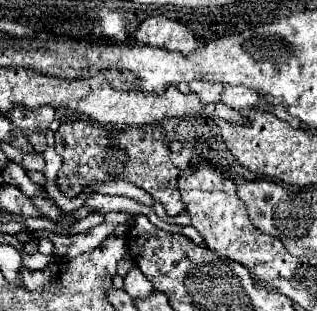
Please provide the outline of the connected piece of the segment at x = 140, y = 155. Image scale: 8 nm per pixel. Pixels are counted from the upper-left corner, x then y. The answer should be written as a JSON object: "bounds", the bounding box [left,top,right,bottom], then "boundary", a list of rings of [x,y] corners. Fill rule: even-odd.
{"bounds":[55,121,183,217],"boundary":[[[73,121],[73,123],[63,123],[57,131],[55,131],[55,151],[61,155],[63,159],[63,167],[59,169],[59,187],[61,191],[67,191],[67,197],[72,198],[78,195],[91,181],[127,181],[133,183],[141,189],[145,189],[155,201],[159,201],[163,205],[163,209],[167,211],[167,215],[175,217],[183,211],[183,203],[181,203],[181,195],[177,191],[177,177],[179,177],[179,169],[171,163],[169,159],[169,149],[163,143],[163,131],[159,125],[153,127],[101,127],[95,125],[91,121]]]}

